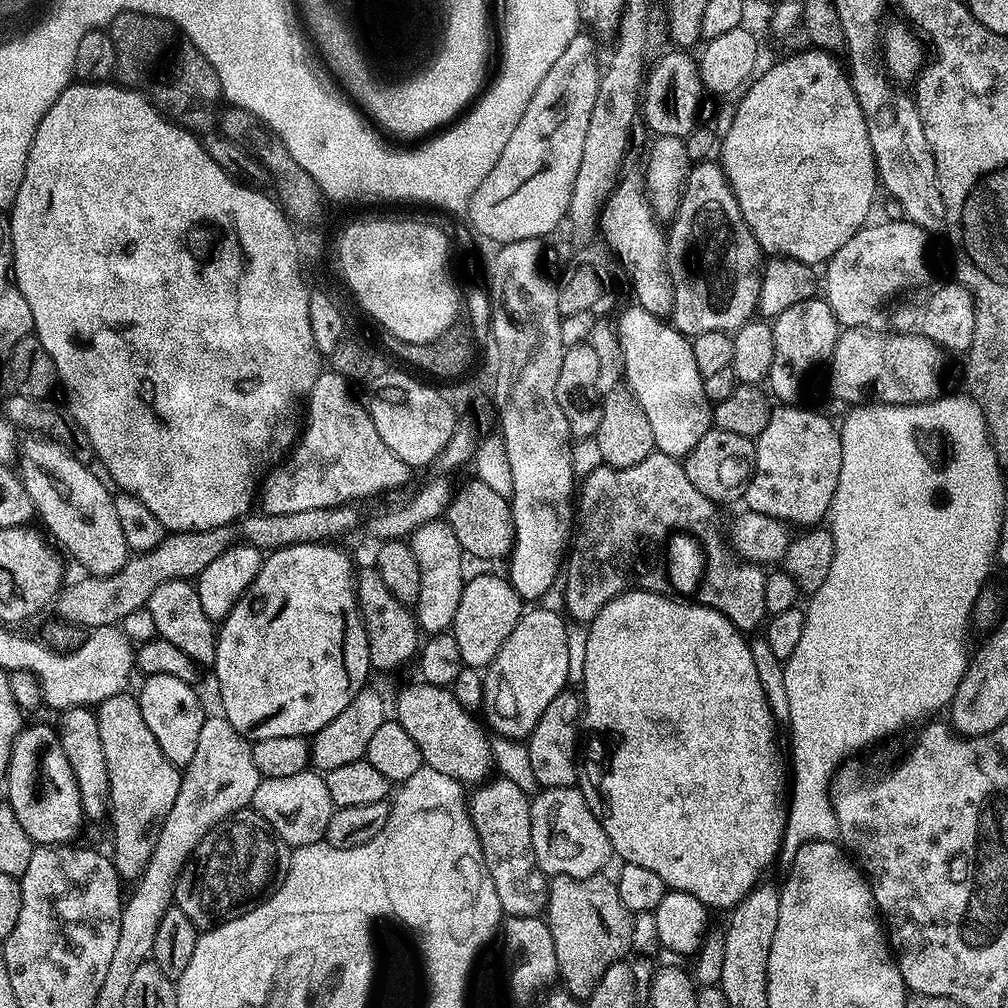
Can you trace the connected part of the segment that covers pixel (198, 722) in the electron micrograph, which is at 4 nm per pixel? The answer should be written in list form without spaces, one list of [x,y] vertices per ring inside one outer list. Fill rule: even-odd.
[[[154,674],[144,676],[138,699],[142,718],[146,718],[146,726],[158,741],[162,754],[170,758],[175,768],[184,769],[194,758],[194,750],[198,747],[198,734],[202,734],[202,726],[206,719],[206,711],[200,705],[200,696],[193,685],[182,682],[182,678],[174,678],[170,674]]]

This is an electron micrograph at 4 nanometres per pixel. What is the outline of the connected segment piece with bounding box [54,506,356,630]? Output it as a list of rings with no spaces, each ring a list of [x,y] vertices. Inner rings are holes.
[[[355,507],[319,508],[280,515],[250,512],[234,523],[212,527],[208,531],[169,533],[162,543],[150,551],[129,557],[126,566],[116,575],[82,576],[82,579],[72,584],[67,583],[54,600],[57,603],[57,617],[67,624],[89,630],[102,625],[117,625],[130,611],[145,607],[150,594],[163,581],[193,579],[235,544],[252,545],[261,552],[269,552],[290,545],[323,543],[355,526],[356,512],[352,508]]]

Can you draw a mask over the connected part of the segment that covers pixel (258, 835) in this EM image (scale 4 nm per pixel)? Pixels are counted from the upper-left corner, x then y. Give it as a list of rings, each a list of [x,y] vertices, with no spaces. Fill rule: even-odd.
[[[235,812],[214,826],[192,851],[176,883],[174,904],[189,916],[197,929],[207,930],[218,922],[254,910],[280,887],[285,871],[286,852],[280,837],[257,812]]]

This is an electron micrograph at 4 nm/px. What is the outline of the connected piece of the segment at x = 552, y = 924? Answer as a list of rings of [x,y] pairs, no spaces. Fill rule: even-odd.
[[[554,876],[548,886],[546,919],[554,938],[554,954],[558,958],[558,980],[564,983],[563,991],[567,995],[581,1002],[590,999],[602,974],[606,974],[612,964],[621,963],[627,957],[624,955],[628,948],[633,947],[633,913],[622,906],[615,883],[606,876]]]

